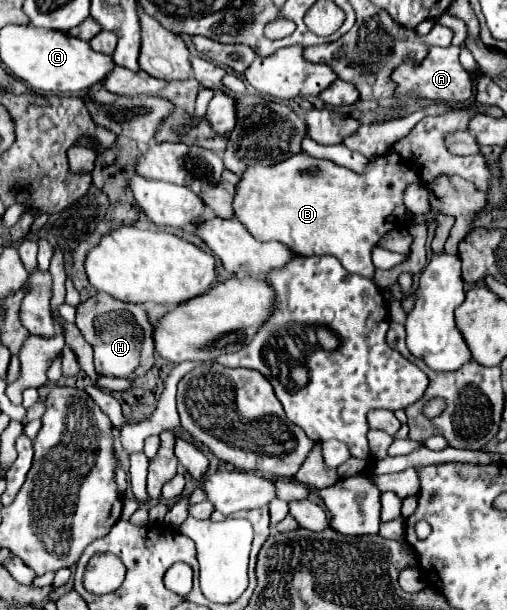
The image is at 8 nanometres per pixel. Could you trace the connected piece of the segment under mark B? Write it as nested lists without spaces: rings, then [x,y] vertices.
[[[447,114],[441,118],[425,118],[421,120],[405,138],[401,138],[397,142],[397,148],[401,148],[401,144],[405,144],[407,154],[401,154],[397,150],[389,150],[385,156],[375,158],[371,162],[371,168],[367,172],[365,178],[361,178],[359,174],[337,166],[329,160],[317,160],[309,154],[295,154],[293,158],[273,164],[273,166],[253,166],[247,168],[237,182],[237,196],[233,196],[233,210],[235,210],[235,218],[251,232],[253,238],[257,240],[275,240],[285,244],[289,250],[293,250],[293,254],[301,254],[301,256],[321,256],[321,254],[331,254],[335,256],[345,270],[349,272],[357,272],[365,278],[371,278],[375,272],[375,266],[371,264],[371,246],[377,246],[377,240],[381,240],[381,236],[391,230],[393,222],[397,220],[397,208],[403,208],[403,198],[401,192],[407,184],[415,182],[415,184],[423,184],[423,178],[427,178],[427,182],[431,182],[431,178],[435,178],[437,174],[459,174],[461,178],[467,178],[469,182],[473,182],[479,190],[487,190],[487,182],[491,178],[485,158],[483,156],[453,156],[447,152],[445,144],[443,144],[443,136],[447,132],[453,130],[465,130],[467,122],[473,118],[475,114]]]

